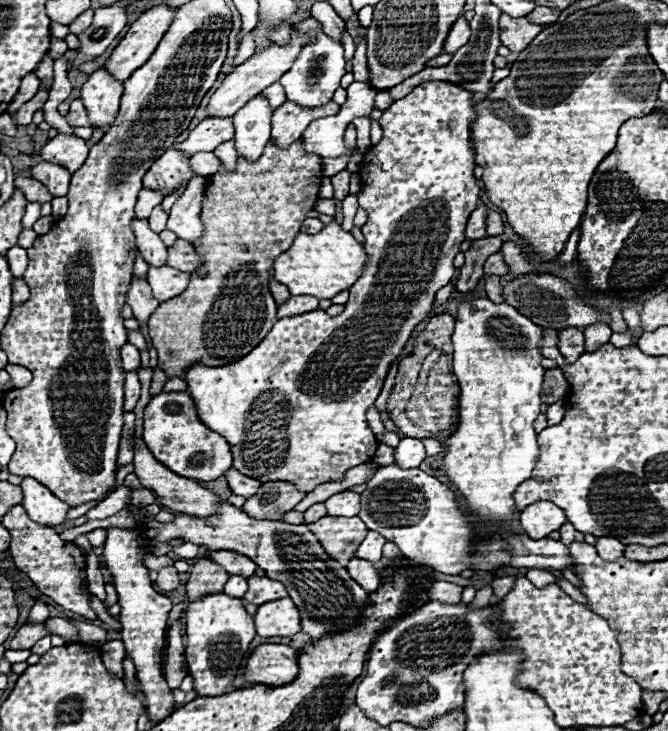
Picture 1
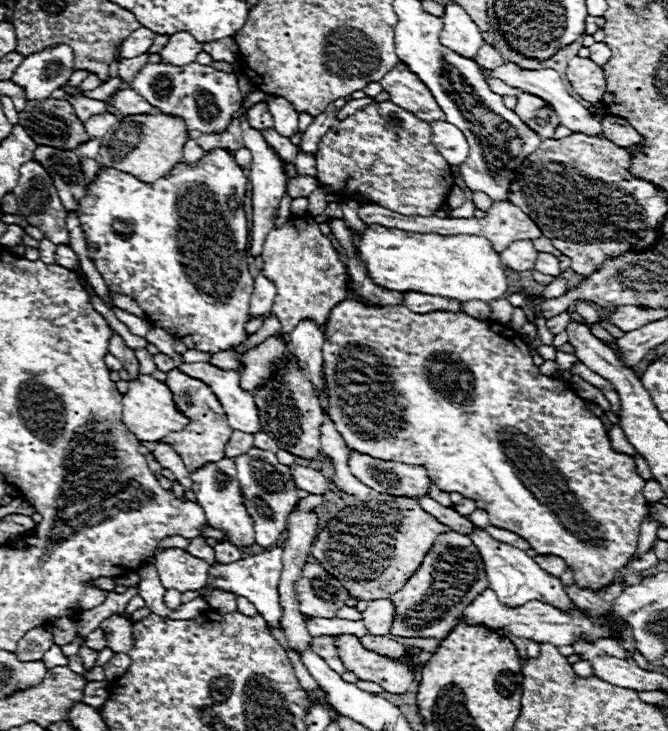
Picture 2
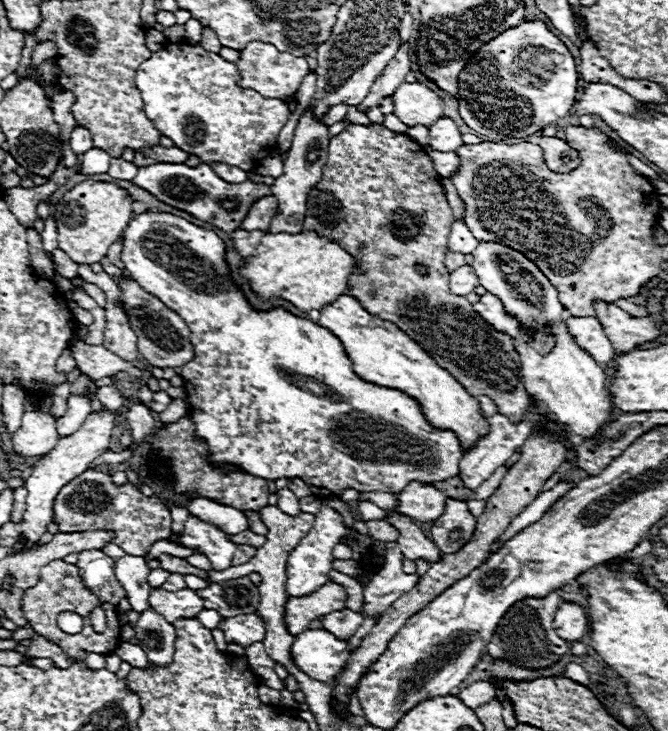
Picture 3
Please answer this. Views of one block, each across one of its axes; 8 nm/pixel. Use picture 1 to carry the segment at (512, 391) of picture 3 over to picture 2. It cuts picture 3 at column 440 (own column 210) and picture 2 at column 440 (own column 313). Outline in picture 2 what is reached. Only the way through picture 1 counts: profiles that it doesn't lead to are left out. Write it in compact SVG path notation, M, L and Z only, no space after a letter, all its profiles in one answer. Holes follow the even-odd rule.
M394 102L368 104L346 120L336 120L322 136L316 152L316 178L322 186L332 188L342 200L362 196L364 204L376 204L398 212L402 216L434 216L446 202L454 188L454 174L450 164L438 154L432 144L432 128L418 120L412 112L396 106Z

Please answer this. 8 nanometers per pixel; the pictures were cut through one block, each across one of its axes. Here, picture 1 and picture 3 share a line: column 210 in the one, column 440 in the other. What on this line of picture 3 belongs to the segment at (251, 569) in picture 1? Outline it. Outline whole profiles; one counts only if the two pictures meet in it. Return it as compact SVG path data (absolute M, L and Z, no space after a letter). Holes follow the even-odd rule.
M394 514L394 516L388 516L386 518L392 526L398 528L400 532L400 538L396 540L398 546L400 546L400 552L404 554L406 560L426 560L430 564L436 564L440 558L442 558L442 552L438 552L438 548L434 546L432 540L428 540L422 530L418 526L412 524L410 518L402 516L402 514Z

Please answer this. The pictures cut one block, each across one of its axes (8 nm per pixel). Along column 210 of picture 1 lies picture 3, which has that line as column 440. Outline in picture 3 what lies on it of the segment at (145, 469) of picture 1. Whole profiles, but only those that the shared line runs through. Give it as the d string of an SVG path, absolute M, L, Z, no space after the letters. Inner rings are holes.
M412 482L406 486L406 490L400 492L398 512L418 522L432 522L438 516L442 516L444 504L446 496L440 490L428 484Z

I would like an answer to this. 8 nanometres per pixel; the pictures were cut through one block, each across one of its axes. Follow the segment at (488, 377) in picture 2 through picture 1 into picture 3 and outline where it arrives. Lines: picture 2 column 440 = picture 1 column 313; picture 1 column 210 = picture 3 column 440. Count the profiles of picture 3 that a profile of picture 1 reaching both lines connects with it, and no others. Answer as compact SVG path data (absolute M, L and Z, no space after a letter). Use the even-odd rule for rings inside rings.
M338 296L328 308L322 310L318 324L338 336L354 372L362 376L362 380L382 384L386 388L398 388L400 392L412 396L420 404L428 424L434 428L452 430L464 452L474 448L490 432L490 424L480 412L478 398L470 396L466 388L454 380L454 376L422 352L422 348L418 348L418 344L414 344L414 340L410 340L400 328L368 314L354 296Z

